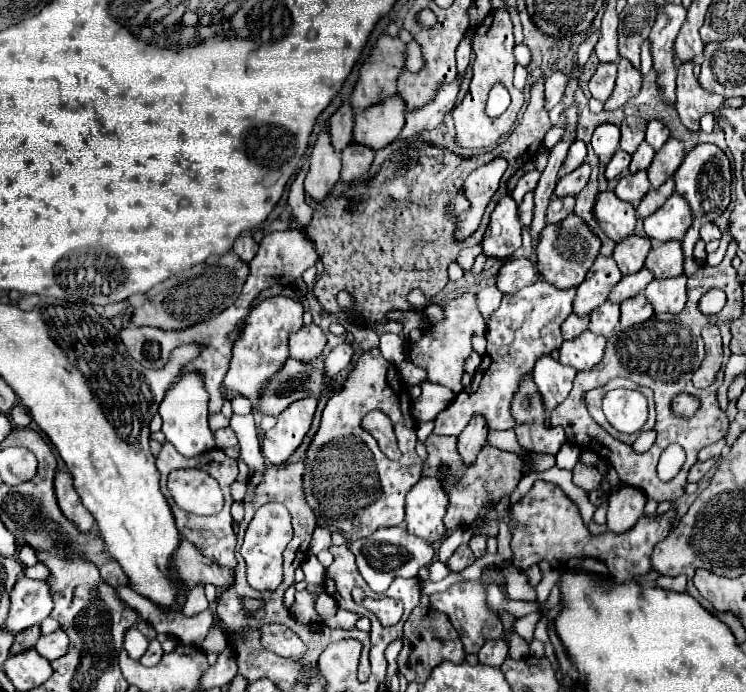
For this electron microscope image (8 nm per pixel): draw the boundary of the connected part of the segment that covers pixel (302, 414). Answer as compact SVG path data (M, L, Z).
M307 397L307 399L299 399L297 403L291 403L291 407L287 407L277 417L277 425L265 431L261 449L264 457L273 465L285 463L295 453L295 449L303 443L305 435L311 429L317 401L319 401L317 397Z

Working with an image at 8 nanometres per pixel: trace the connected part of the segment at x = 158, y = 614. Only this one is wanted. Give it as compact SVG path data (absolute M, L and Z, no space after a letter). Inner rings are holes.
M128 586L119 587L116 590L119 598L126 605L135 609L143 619L147 619L155 627L157 633L171 633L179 637L185 645L201 647L203 639L213 625L213 613L209 609L193 617L187 617L181 611L165 613Z

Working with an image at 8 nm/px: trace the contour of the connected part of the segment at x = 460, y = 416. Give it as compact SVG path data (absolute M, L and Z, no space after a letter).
M537 281L537 283L517 291L515 295L503 295L503 301L501 301L499 309L493 313L493 317L489 321L489 327L487 327L487 355L483 357L483 367L479 367L481 377L473 377L471 387L467 391L457 393L455 399L435 417L433 433L435 435L455 435L457 437L465 429L469 419L477 413L481 413L487 419L489 429L513 429L517 425L513 415L511 415L513 395L517 393L517 387L521 385L521 379L525 379L525 375L531 375L535 361L561 347L563 337L561 337L559 327L571 315L573 299L575 299L575 289L561 291L561 289L555 289L553 285L549 285L545 281Z

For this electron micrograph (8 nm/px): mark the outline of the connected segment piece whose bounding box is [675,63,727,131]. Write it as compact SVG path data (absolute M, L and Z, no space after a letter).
M683 63L677 75L677 113L689 131L699 131L699 121L707 113L717 113L727 99L717 93L703 91L693 75L693 63Z

